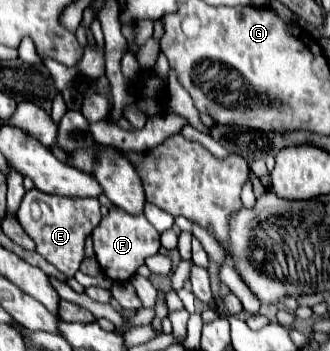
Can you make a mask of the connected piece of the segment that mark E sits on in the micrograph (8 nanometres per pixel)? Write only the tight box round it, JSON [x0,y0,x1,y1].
[17,190,101,278]

